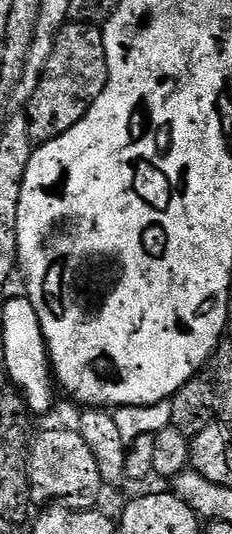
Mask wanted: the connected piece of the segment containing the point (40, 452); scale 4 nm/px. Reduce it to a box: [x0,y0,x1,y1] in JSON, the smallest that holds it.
[28,428,106,512]

